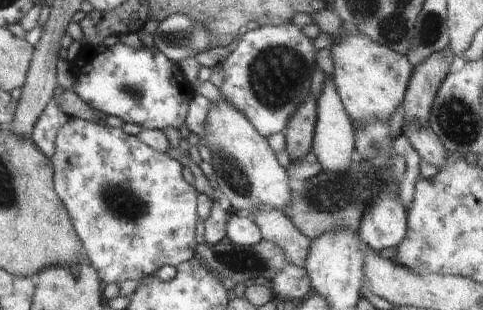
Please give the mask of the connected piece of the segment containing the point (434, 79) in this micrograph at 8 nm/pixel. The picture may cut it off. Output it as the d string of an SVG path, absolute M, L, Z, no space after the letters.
M446 47L414 66L402 102L405 119L427 125L434 98L444 78L450 73L449 68L454 55L452 49Z

